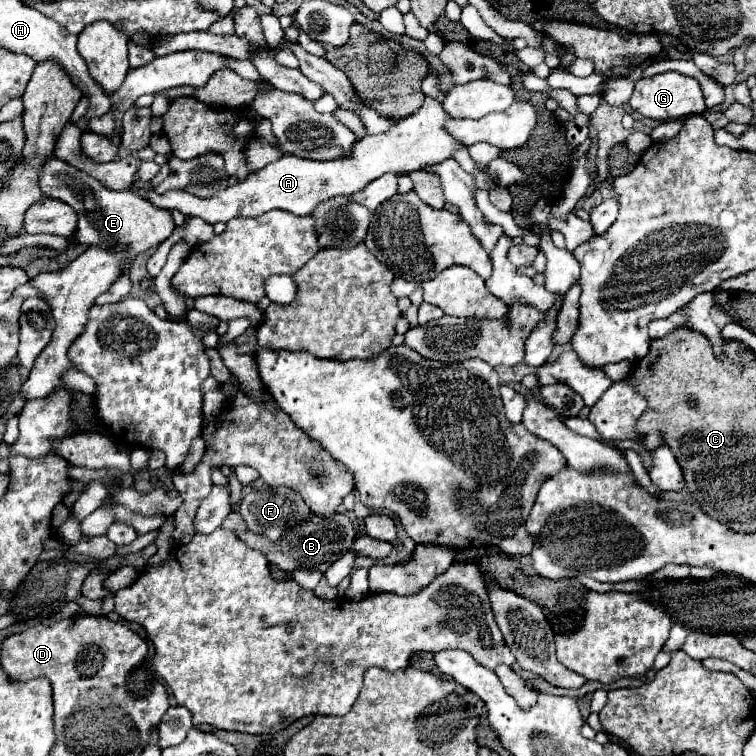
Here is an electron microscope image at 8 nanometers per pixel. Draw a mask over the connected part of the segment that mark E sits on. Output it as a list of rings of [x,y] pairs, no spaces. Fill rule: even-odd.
[[[57,158],[47,160],[43,168],[43,176],[39,180],[39,186],[45,196],[57,198],[65,204],[69,204],[77,216],[79,226],[73,238],[79,244],[87,246],[101,246],[109,252],[127,252],[129,256],[139,256],[147,252],[153,246],[159,246],[165,242],[171,232],[175,230],[175,222],[167,210],[155,208],[147,200],[139,198],[137,194],[129,190],[107,190],[101,182],[91,178],[89,174],[69,166],[67,162],[61,162]]]

